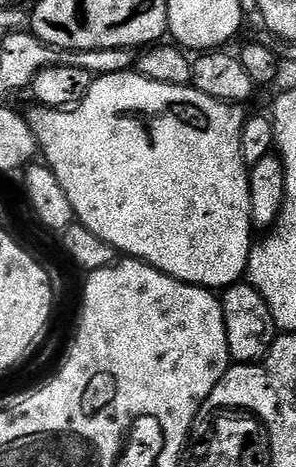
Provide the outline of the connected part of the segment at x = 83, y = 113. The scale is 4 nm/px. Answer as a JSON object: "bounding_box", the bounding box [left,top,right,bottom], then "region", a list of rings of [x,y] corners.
{"bounding_box":[28,69,256,289],"region":[[[131,69],[100,75],[95,78],[94,84],[80,102],[69,109],[57,107],[44,107],[41,105],[33,108],[35,111],[28,115],[30,129],[34,140],[38,143],[38,150],[45,166],[60,181],[60,189],[64,189],[64,197],[68,197],[68,205],[72,205],[74,218],[83,223],[100,241],[114,248],[115,252],[123,256],[138,259],[155,267],[161,275],[179,279],[181,283],[190,283],[193,287],[207,289],[225,289],[233,283],[239,282],[245,276],[246,266],[249,265],[249,255],[252,246],[250,234],[256,231],[252,221],[252,201],[250,200],[250,173],[244,157],[240,157],[240,133],[246,124],[248,111],[245,106],[233,103],[221,103],[204,93],[200,93],[192,85],[164,85],[160,81],[152,81],[148,77],[138,74]]]}

